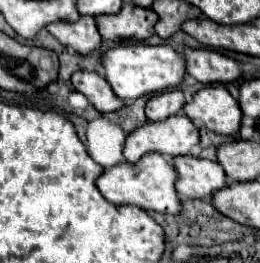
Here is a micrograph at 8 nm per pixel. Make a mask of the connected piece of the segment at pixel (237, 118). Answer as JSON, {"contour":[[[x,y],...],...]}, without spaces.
{"contour":[[[208,86],[208,88],[196,92],[192,102],[188,102],[184,106],[184,114],[190,120],[202,120],[208,130],[222,134],[222,136],[236,136],[240,132],[240,124],[242,124],[242,110],[224,86]]]}

